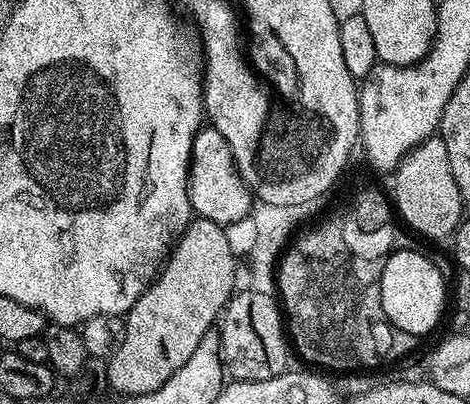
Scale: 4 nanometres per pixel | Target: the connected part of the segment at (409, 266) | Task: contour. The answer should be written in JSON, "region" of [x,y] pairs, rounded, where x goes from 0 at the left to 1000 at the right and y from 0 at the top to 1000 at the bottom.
{"region":[[[862,614],[830,624],[811,681],[811,745],[819,785],[838,812],[902,837],[947,772],[947,683],[921,644]]]}

